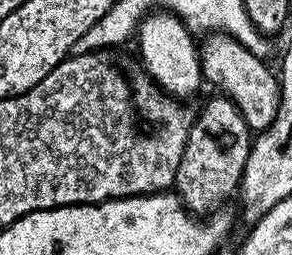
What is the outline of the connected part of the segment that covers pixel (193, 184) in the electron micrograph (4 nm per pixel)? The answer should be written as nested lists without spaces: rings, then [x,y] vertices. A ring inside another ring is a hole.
[[[229,97],[210,98],[190,125],[184,156],[176,168],[173,189],[183,206],[195,216],[209,216],[227,205],[226,201],[239,193],[242,173],[248,162],[252,131],[238,106]]]

